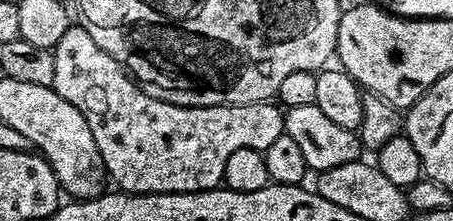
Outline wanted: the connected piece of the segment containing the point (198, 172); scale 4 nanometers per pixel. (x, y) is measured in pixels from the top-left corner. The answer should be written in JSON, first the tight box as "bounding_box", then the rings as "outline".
{"bounding_box":[52,26,284,196],"outline":[[[81,26],[64,30],[60,42],[56,42],[52,51],[56,62],[53,90],[60,94],[60,98],[64,98],[64,102],[72,102],[72,106],[84,114],[84,122],[88,122],[88,130],[92,130],[92,138],[96,138],[100,158],[104,158],[106,175],[113,183],[114,180],[118,183],[115,185],[121,191],[133,192],[136,196],[165,192],[207,192],[209,188],[217,188],[222,184],[224,162],[228,162],[235,150],[251,148],[265,153],[266,148],[284,134],[284,112],[274,102],[185,108],[157,100],[107,52],[100,50],[100,46],[92,42],[88,30]]]}

